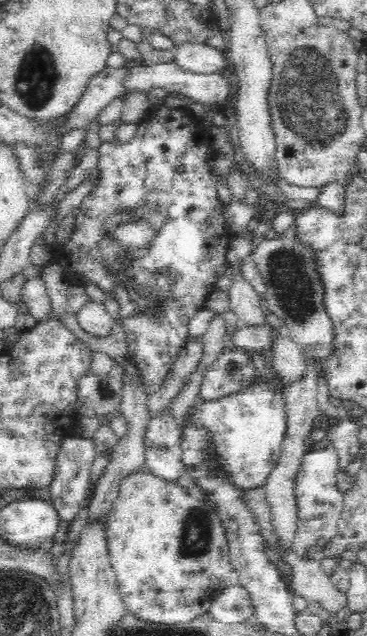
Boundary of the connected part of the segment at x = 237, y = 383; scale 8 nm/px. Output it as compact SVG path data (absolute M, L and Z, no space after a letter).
M227 349L204 374L199 399L206 401L222 398L246 386L255 369L246 351Z

